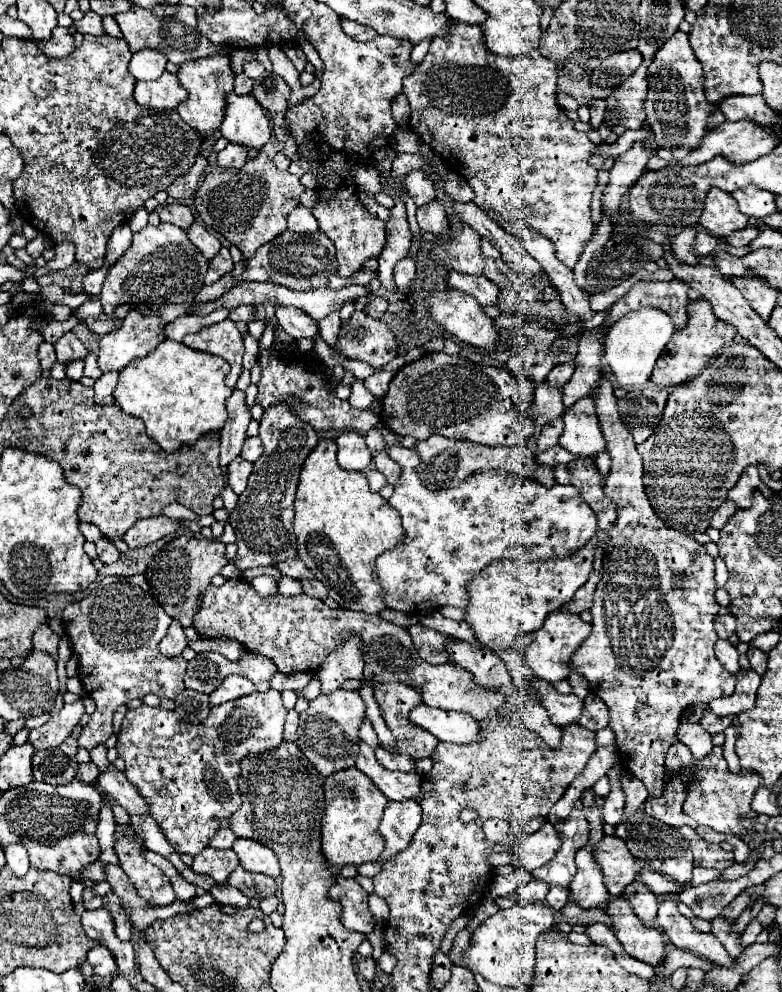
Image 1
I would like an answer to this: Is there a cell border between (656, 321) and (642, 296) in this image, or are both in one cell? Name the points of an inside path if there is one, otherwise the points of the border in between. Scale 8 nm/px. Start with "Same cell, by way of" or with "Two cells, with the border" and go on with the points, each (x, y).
Two cells, with the border (608, 326), (628, 314), (628, 312), (632, 312), (632, 310), (653, 306), (661, 308), (661, 311), (667, 312), (672, 317), (675, 329)

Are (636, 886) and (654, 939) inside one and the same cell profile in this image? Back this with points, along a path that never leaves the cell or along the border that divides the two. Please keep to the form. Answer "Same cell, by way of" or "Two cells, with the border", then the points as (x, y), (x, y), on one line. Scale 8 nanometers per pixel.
Two cells, with the border (623, 895), (628, 899), (630, 906), (633, 908), (634, 914), (636, 914), (636, 916), (647, 927), (651, 927), (654, 925)

